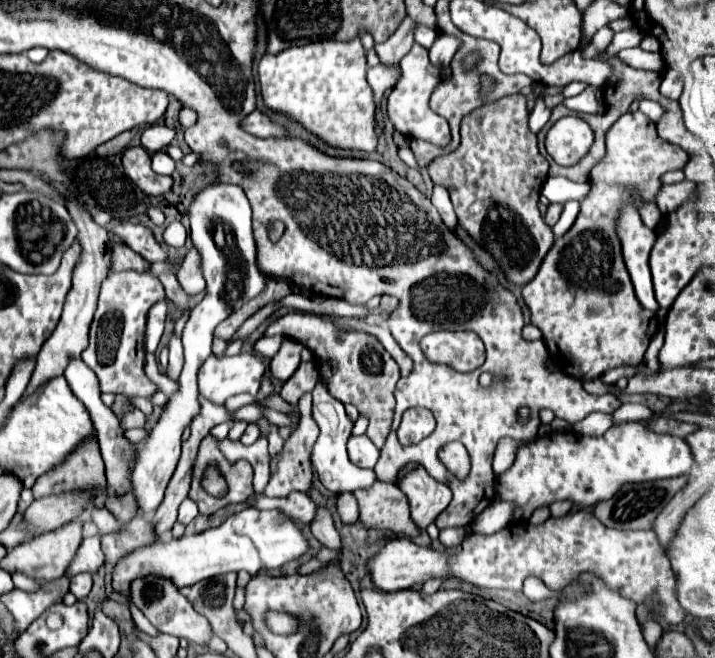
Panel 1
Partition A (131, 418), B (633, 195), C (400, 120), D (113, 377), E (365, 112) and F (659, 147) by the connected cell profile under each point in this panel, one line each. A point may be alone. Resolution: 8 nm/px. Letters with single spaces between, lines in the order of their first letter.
A
B F
C
D
E

